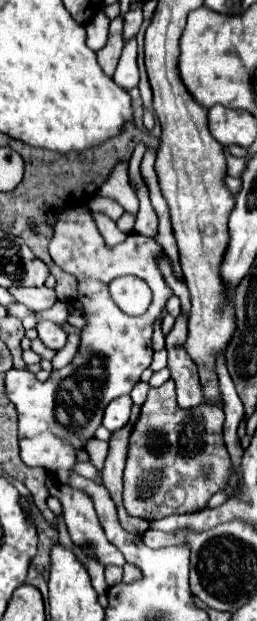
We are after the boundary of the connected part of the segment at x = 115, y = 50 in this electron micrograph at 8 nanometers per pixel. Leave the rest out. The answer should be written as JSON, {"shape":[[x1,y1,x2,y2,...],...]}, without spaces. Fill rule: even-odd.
{"shape":[[117,16,117,18,111,20,107,46,97,52,99,66,103,68,103,72,105,72,107,76,113,76,115,66,117,66,117,60,119,60,119,56,121,56,121,48,123,48,123,18]]}

